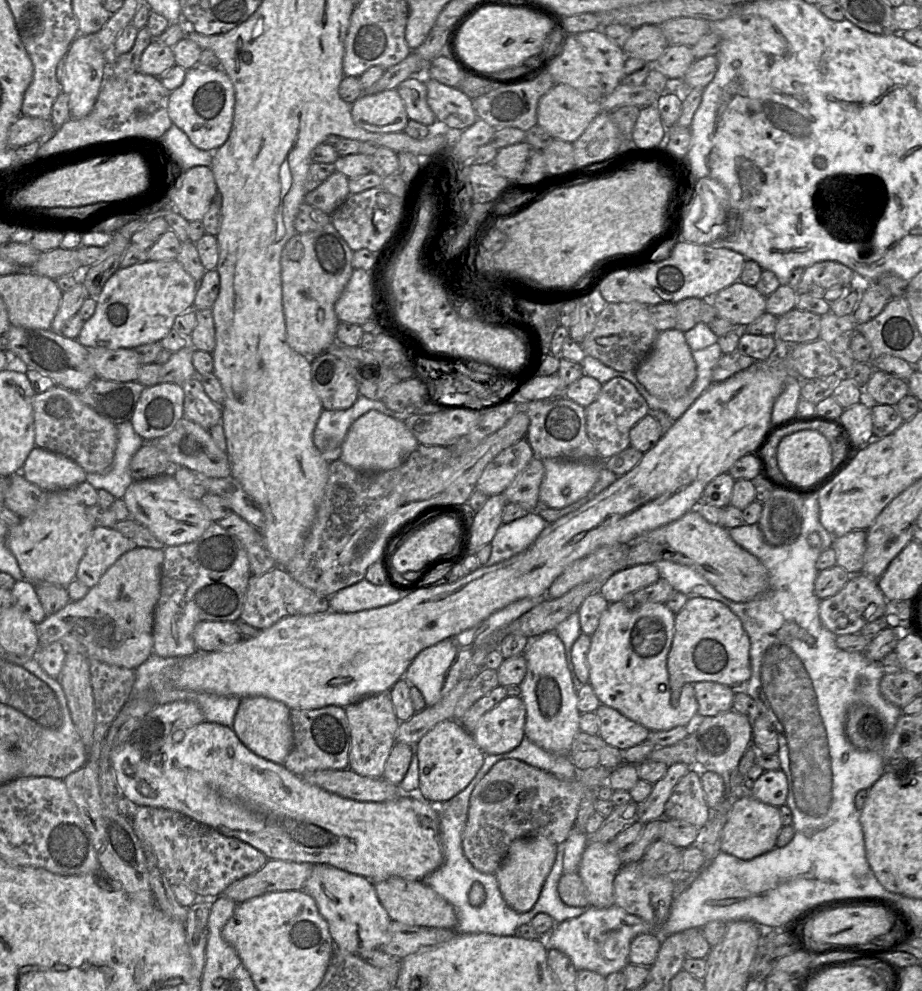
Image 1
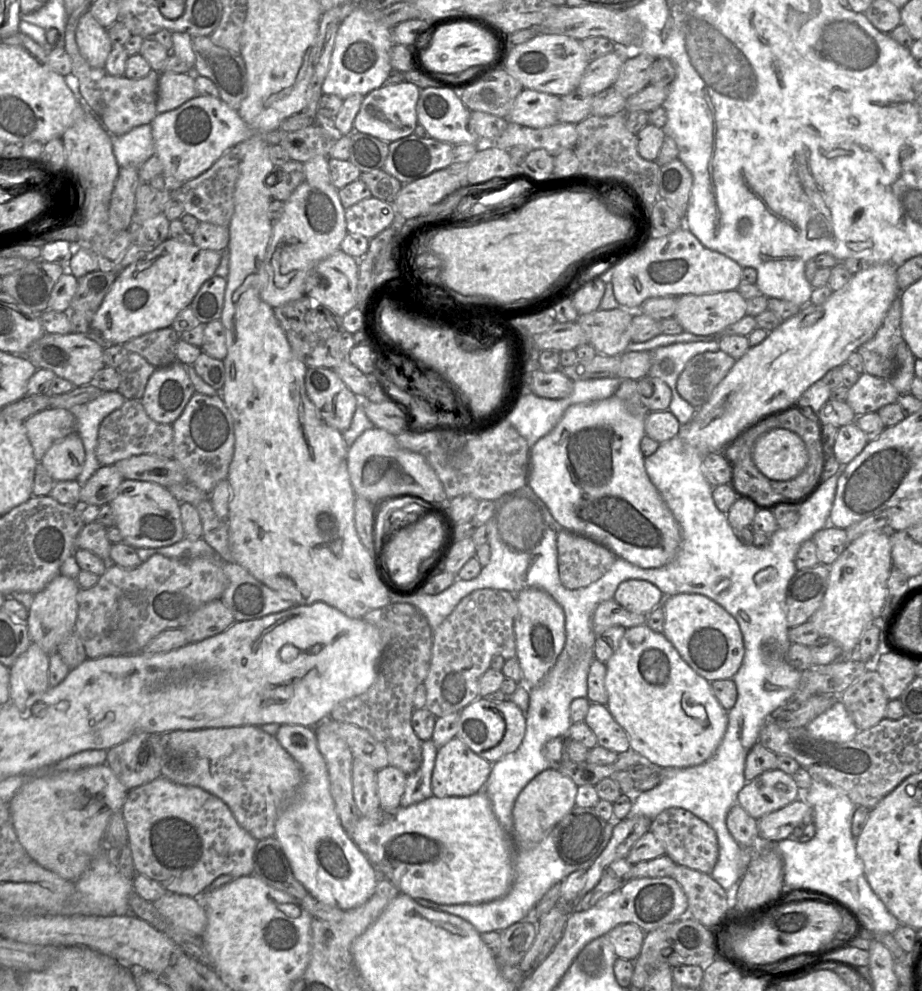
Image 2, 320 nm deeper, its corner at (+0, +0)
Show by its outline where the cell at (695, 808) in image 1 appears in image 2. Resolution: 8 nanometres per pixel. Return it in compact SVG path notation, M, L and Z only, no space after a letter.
M668 808L652 820L650 831L666 848L666 855L678 865L711 874L719 856L716 832L705 821L683 808Z

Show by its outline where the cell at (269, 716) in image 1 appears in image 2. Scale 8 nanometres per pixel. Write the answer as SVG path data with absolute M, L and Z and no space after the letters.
M290 724L280 725L275 738L299 764L303 775L300 786L276 820L274 835L287 857L295 879L305 887L308 894L331 907L347 911L363 905L373 895L379 875L340 823L330 792L326 763L317 747L315 728Z

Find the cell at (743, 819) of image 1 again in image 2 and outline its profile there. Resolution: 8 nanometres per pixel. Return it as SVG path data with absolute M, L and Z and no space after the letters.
M801 797L758 820L760 840L762 842L779 842L791 838L795 827L808 822L812 822L812 808Z

